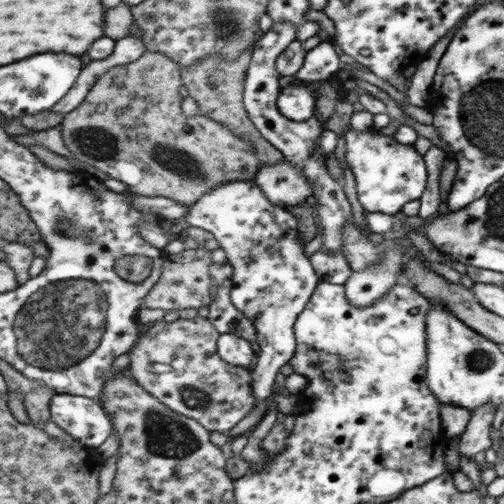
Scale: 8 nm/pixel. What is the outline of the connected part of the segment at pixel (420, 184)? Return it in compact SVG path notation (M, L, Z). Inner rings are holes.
M350 128L344 138L346 142L346 164L353 173L358 190L358 201L362 204L365 213L382 212L382 214L396 215L412 200L419 200L426 191L428 185L428 170L422 154L419 154L414 146L402 144L395 140L394 135L383 134L378 128L368 128L365 131L356 131Z

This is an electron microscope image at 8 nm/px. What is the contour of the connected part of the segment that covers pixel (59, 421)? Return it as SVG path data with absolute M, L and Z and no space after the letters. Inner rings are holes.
M54 394L51 422L80 440L82 445L98 447L114 432L113 422L102 404L92 398L72 394Z

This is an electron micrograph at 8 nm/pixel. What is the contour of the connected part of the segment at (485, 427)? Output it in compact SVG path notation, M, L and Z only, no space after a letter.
M486 402L472 410L472 416L468 427L462 433L458 444L458 454L472 458L488 448L492 448L490 432L492 431L493 419L496 413L496 406L492 402Z

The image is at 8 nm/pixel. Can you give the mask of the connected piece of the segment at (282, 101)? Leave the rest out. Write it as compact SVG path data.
M293 82L279 91L277 108L288 120L304 122L314 114L316 97L313 85Z

